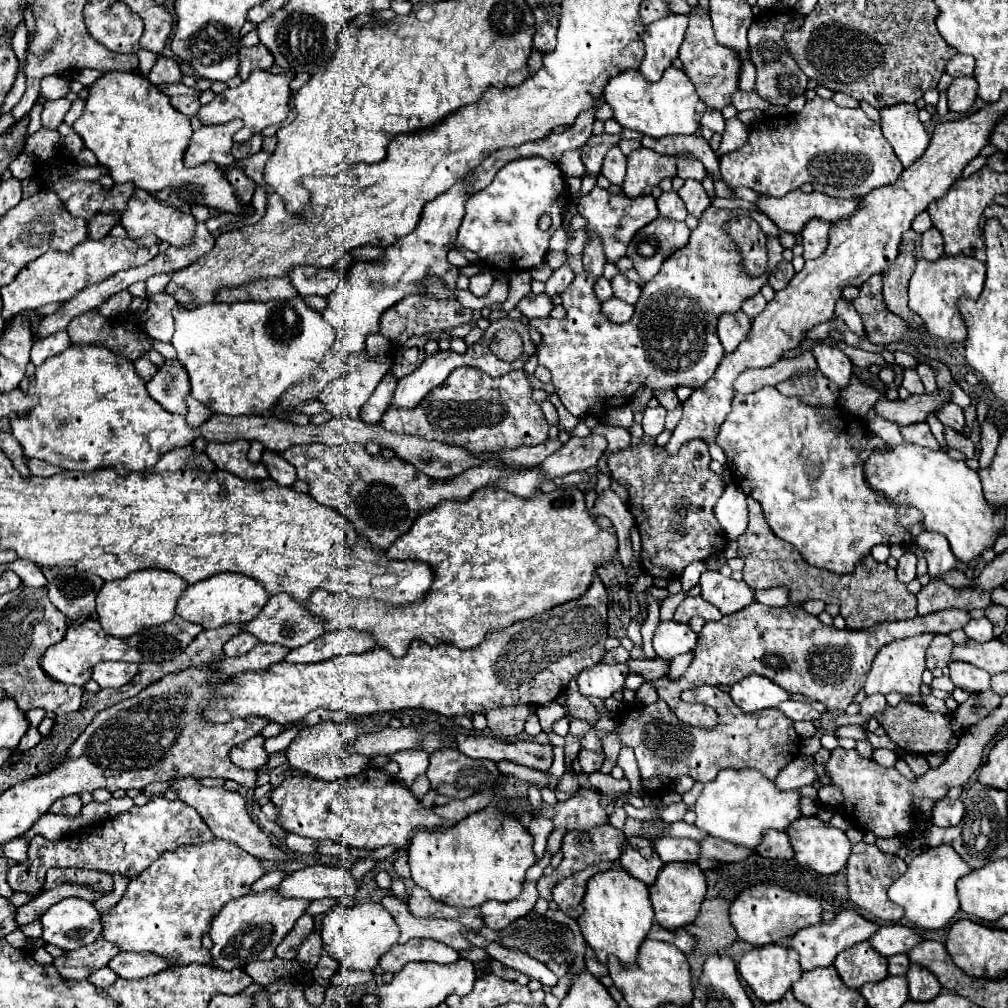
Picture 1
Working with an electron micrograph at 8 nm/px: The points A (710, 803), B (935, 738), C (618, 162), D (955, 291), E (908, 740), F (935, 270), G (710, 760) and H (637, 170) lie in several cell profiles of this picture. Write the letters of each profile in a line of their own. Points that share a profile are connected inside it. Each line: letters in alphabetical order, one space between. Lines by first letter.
A
B E
C
D F
G
H

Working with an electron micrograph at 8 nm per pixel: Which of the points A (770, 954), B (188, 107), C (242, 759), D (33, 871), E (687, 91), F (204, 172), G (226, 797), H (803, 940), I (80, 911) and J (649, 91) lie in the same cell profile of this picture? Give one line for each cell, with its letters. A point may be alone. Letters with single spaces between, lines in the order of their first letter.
A
B
C
D
E J
F
G
H
I

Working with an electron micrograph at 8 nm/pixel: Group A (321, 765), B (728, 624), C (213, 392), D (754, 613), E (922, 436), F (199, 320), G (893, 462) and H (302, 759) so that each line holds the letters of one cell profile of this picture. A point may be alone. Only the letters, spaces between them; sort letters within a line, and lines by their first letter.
A H
B D
C F
E
G

